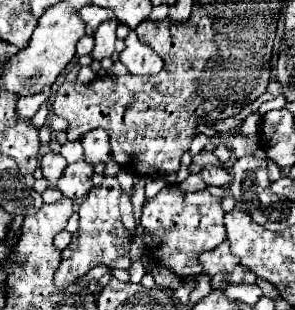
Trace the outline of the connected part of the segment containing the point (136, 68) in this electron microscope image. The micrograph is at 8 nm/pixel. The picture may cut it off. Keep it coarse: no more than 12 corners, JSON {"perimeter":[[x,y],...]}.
{"perimeter":[[131,31],[121,63],[131,75],[155,75],[163,59]]}

